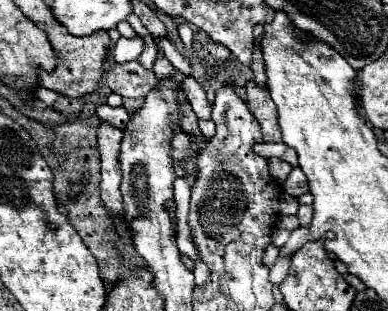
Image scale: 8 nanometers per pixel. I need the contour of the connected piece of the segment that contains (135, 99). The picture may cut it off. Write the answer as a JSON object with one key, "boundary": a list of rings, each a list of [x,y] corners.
{"boundary":[[[126,62],[112,66],[112,70],[106,74],[106,84],[112,92],[124,98],[122,106],[132,114],[144,104],[146,92],[156,86],[156,76],[138,62]]]}

